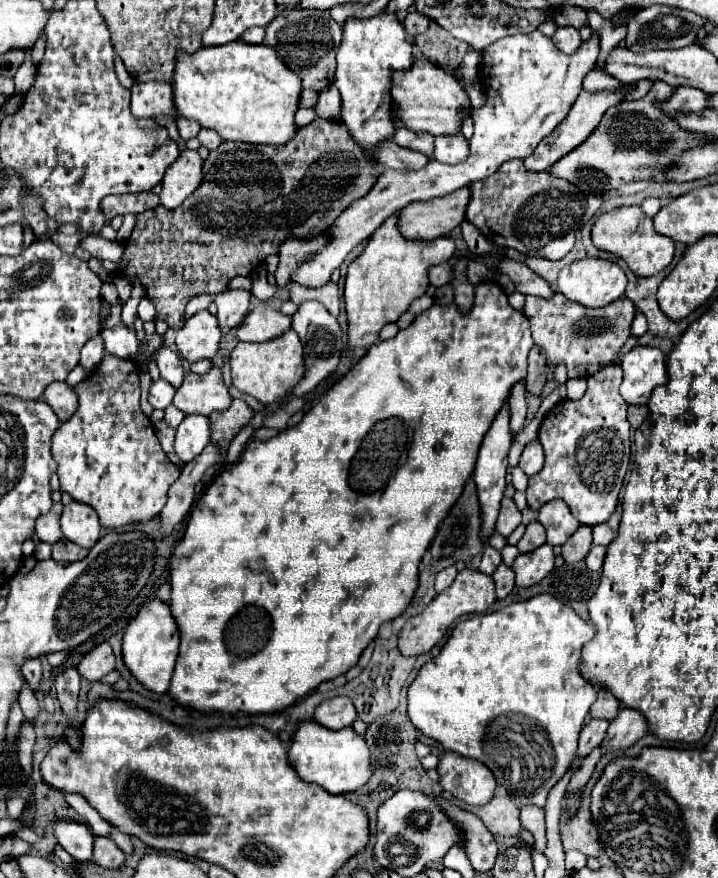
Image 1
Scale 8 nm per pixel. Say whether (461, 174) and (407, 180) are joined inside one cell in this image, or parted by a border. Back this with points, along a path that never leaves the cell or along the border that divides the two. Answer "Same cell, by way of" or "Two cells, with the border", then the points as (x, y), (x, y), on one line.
Same cell, by way of (434, 191)

